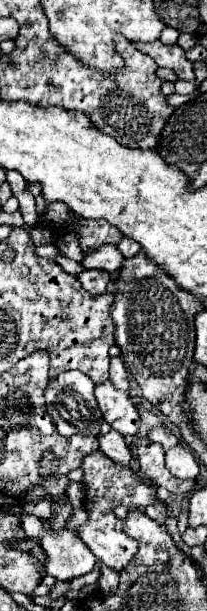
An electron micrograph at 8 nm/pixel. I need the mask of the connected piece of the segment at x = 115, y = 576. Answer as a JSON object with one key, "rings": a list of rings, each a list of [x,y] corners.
{"rings":[[[97,563],[97,565],[99,565],[99,573],[101,573],[101,577],[99,577],[97,583],[99,583],[101,591],[103,593],[115,593],[117,585],[119,585],[119,571],[113,571],[113,569],[109,569],[103,563]]]}

